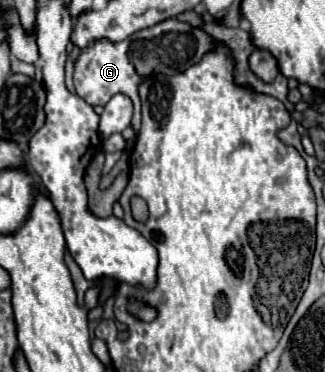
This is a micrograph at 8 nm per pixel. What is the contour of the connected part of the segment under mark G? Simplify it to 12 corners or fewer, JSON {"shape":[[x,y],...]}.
{"shape":[[97,41],[79,53],[75,91],[89,105],[113,95],[133,99],[139,129],[139,83],[121,43]]}

